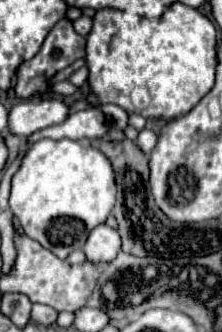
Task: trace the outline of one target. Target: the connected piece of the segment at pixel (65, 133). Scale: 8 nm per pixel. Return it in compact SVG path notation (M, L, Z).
M85 109L85 111L77 111L73 115L67 117L67 121L59 123L59 125L51 125L47 129L41 129L33 135L27 137L29 143L35 143L39 139L51 137L51 139L97 139L103 133L107 133L107 119L99 109Z

